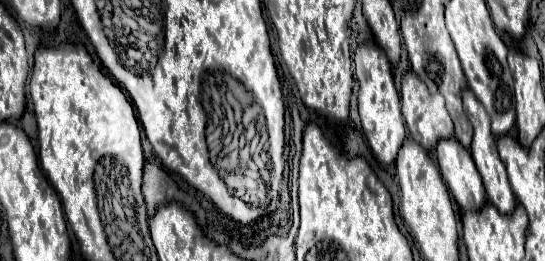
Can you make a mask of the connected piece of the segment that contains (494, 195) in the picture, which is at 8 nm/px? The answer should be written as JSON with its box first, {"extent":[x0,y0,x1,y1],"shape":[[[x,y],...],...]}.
{"extent":[463,86,515,214],"shape":[[[469,86],[463,88],[463,108],[465,108],[465,114],[467,118],[471,120],[473,124],[473,142],[471,142],[471,156],[475,160],[475,166],[483,178],[483,186],[485,186],[485,192],[487,192],[487,200],[497,206],[497,210],[501,214],[511,214],[513,208],[515,208],[515,196],[513,196],[513,190],[511,190],[511,184],[509,184],[509,178],[507,178],[507,168],[503,166],[501,158],[499,158],[499,152],[497,152],[497,146],[495,146],[495,136],[491,132],[491,122],[487,118],[487,112],[483,110],[483,104],[477,102],[477,98],[471,94]]]}

